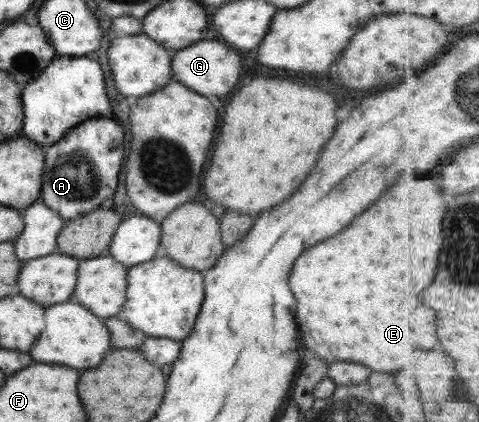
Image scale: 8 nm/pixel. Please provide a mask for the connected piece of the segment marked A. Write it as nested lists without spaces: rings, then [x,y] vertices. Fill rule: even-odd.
[[[106,117],[84,120],[67,129],[44,153],[39,201],[56,211],[64,221],[79,218],[99,208],[100,202],[110,197],[116,189],[120,163],[124,157],[122,139],[124,133],[120,125]],[[68,161],[74,163],[68,165]]]

